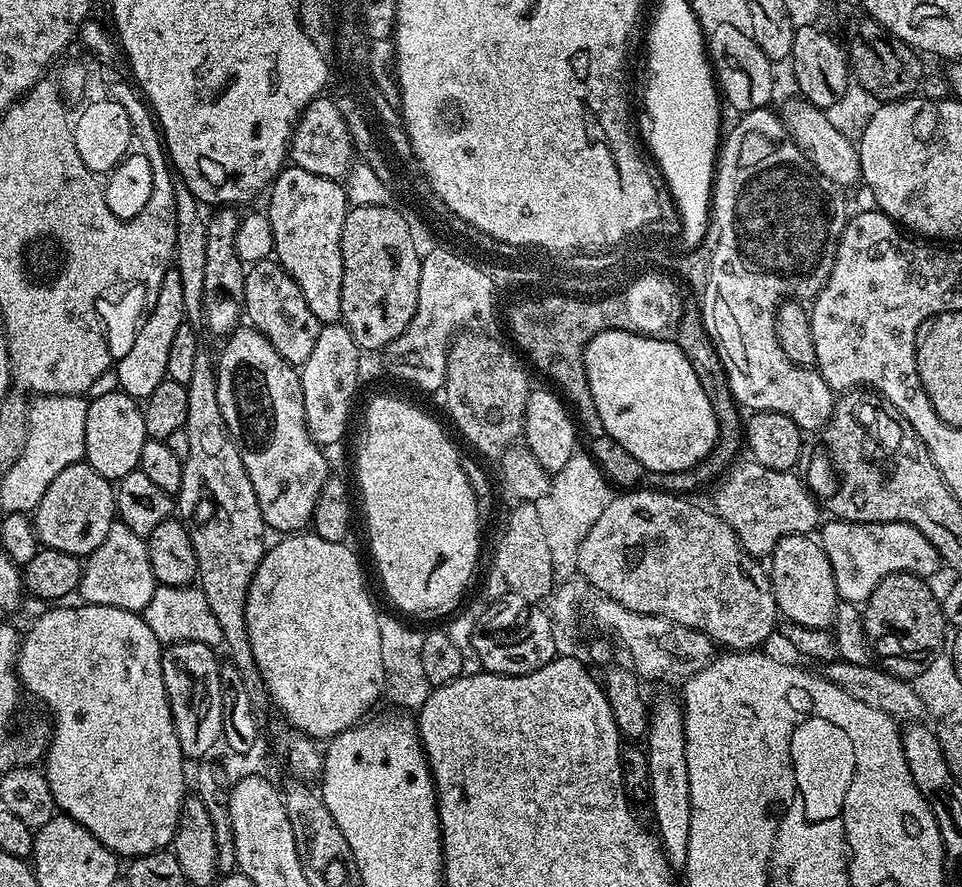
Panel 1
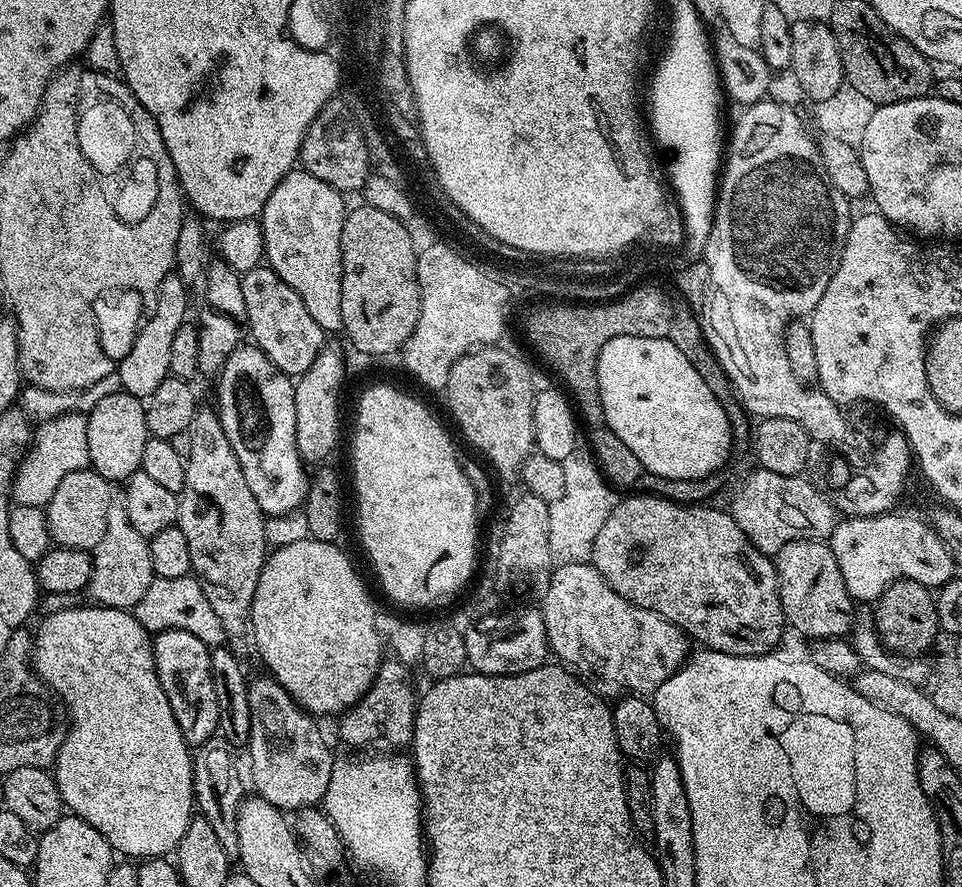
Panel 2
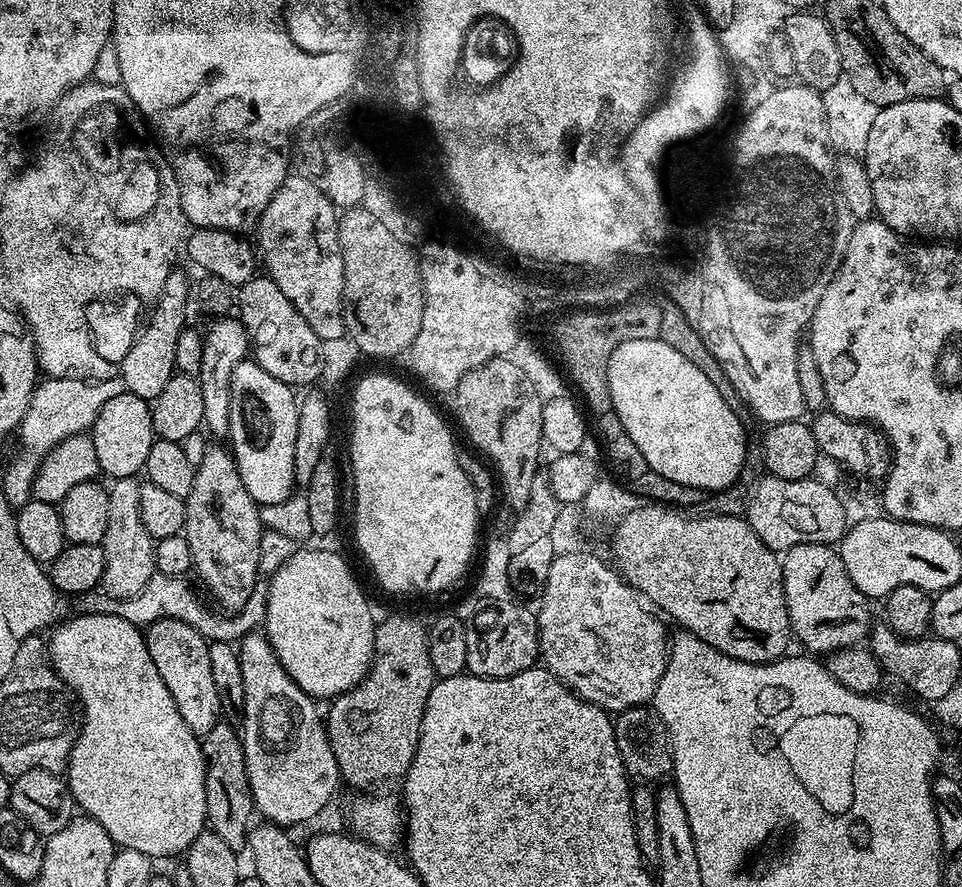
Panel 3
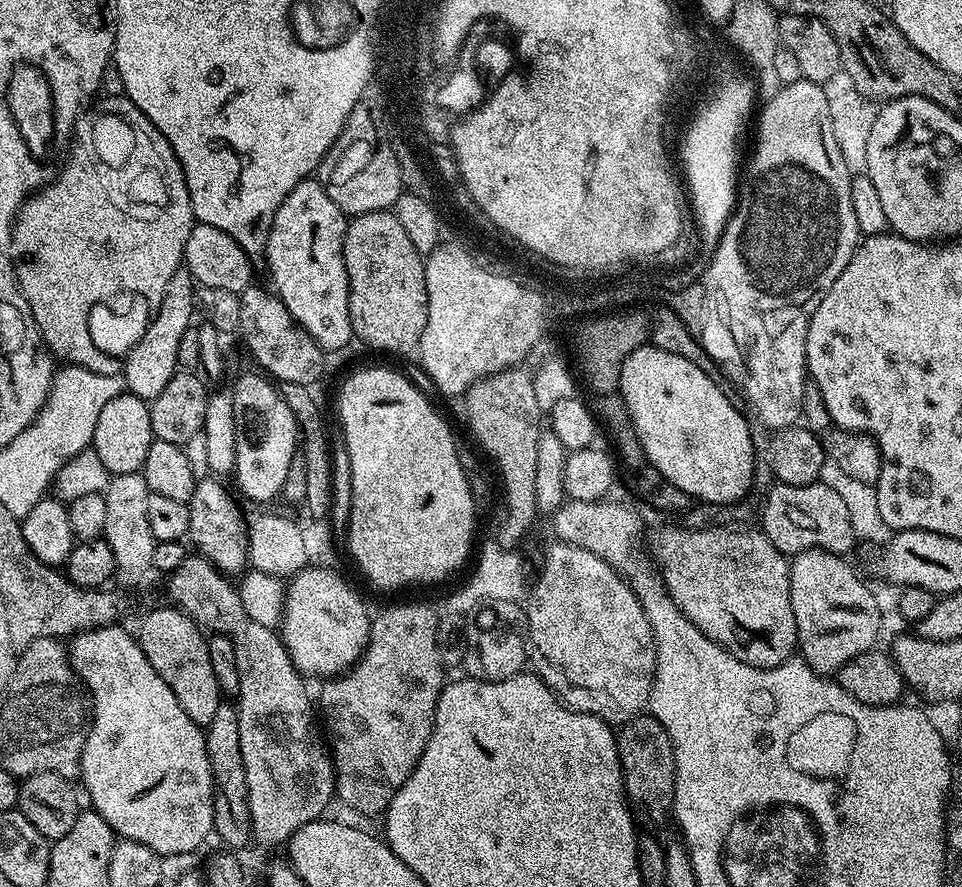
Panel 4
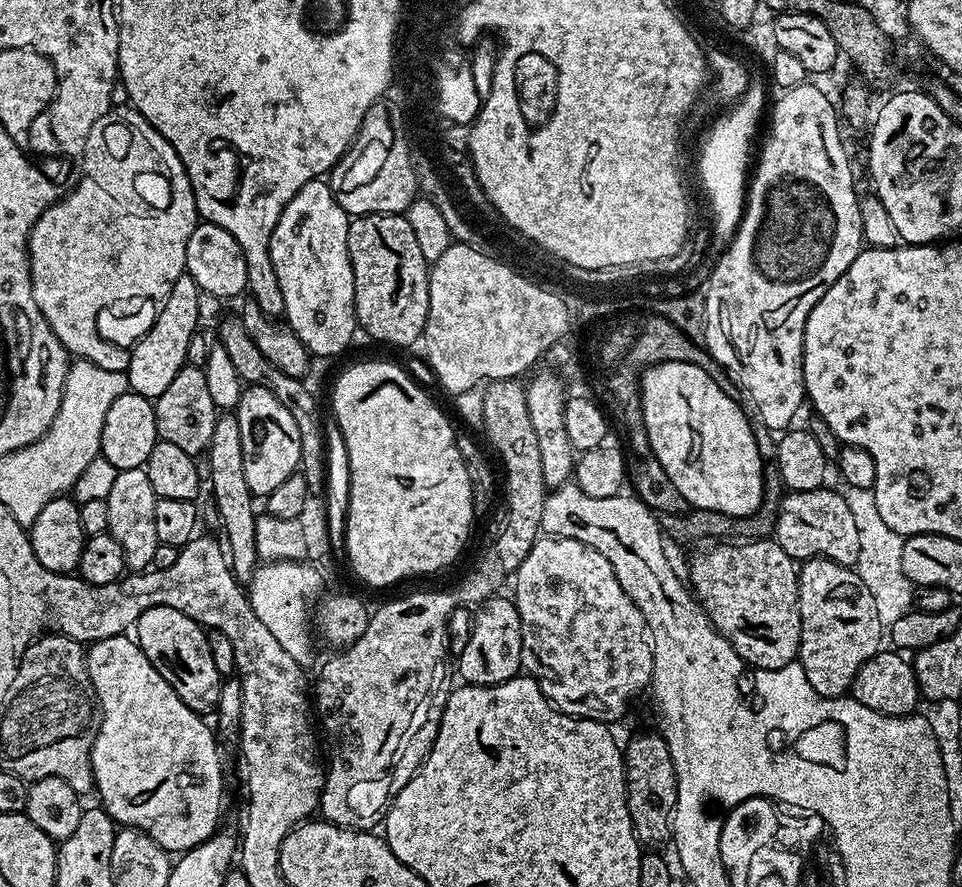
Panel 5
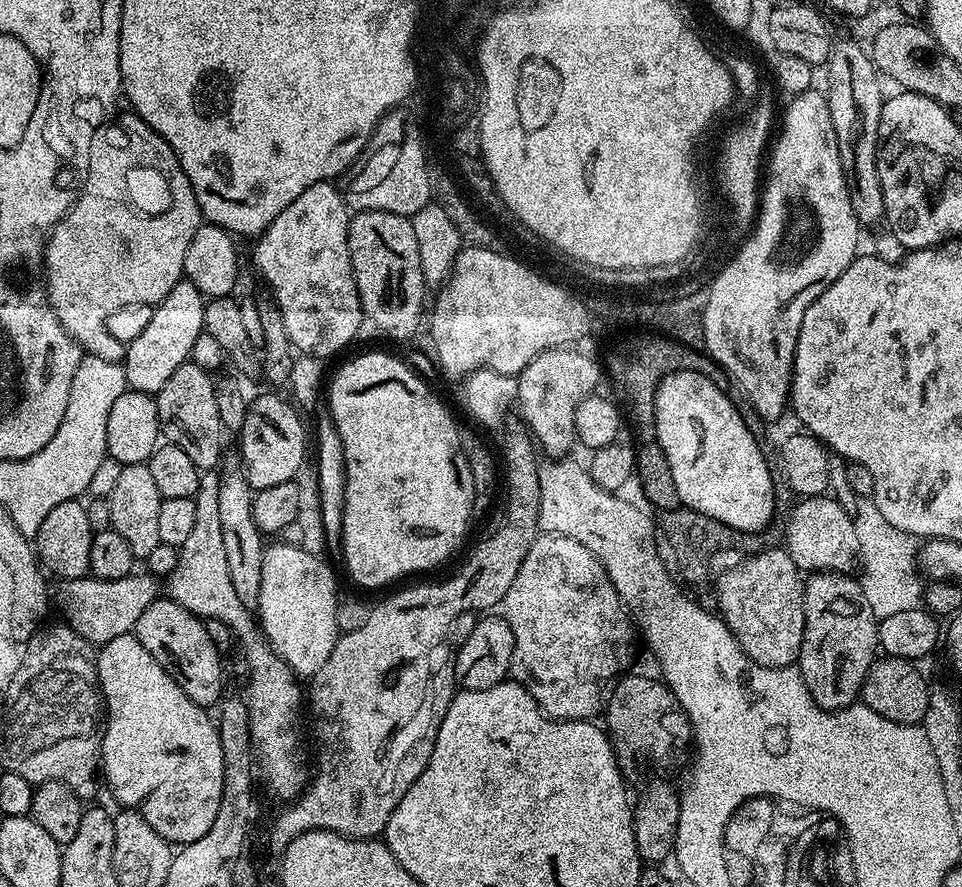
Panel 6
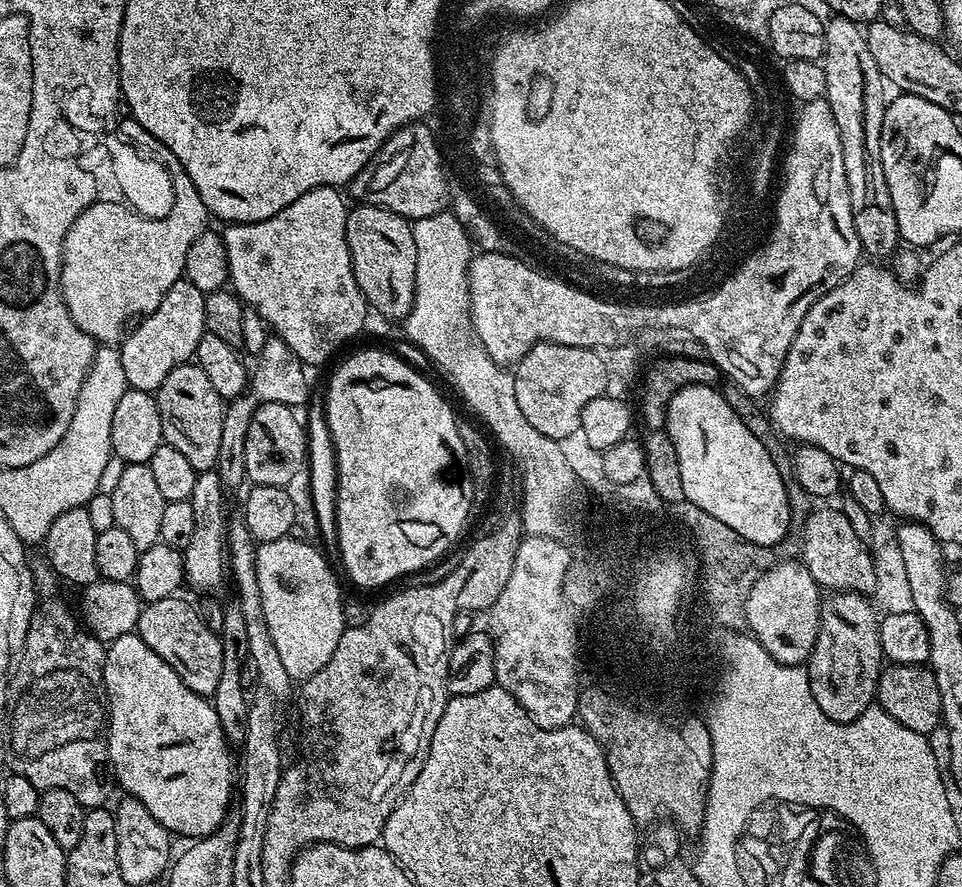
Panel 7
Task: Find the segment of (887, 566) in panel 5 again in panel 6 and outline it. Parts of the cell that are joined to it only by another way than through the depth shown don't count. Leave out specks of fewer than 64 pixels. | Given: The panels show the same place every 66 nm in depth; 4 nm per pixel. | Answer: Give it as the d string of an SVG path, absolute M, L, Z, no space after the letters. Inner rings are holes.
M864 498L859 501L858 514L853 517L855 533L858 537L860 552L859 563L861 584L866 600L870 603L877 621L921 607L924 584L918 580L920 574L916 565L916 550L911 539L890 526L875 501Z

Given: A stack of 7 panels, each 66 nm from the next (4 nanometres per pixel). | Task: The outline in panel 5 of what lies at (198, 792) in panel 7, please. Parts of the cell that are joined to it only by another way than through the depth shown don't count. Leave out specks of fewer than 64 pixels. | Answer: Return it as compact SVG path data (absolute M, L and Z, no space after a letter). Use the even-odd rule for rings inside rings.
M131 635L95 640L87 645L86 659L98 705L98 727L91 755L92 782L104 811L117 825L142 830L169 854L183 854L209 840L221 827L220 807L224 804L221 745L213 725L174 694L174 686L154 670L150 658L142 654Z

